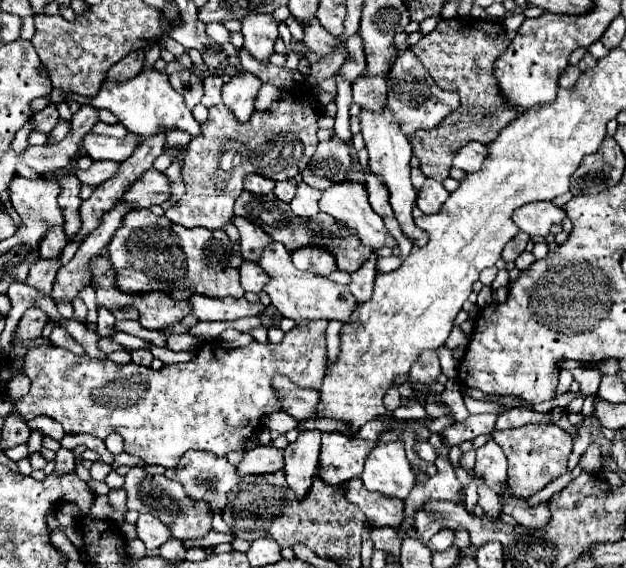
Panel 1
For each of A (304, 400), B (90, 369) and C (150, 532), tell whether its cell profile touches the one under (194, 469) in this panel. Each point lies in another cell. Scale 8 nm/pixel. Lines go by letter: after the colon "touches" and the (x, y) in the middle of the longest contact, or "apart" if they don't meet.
A: apart
B: touches (196, 449)
C: apart

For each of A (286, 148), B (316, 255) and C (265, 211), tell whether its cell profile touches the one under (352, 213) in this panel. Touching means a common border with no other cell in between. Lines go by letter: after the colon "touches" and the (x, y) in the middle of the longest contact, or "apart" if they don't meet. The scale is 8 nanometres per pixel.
A: apart
B: apart
C: touches (347, 229)

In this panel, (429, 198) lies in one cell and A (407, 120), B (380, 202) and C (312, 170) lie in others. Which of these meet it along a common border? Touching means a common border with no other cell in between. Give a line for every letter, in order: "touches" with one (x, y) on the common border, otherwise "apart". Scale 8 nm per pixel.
A: apart
B: apart
C: apart

